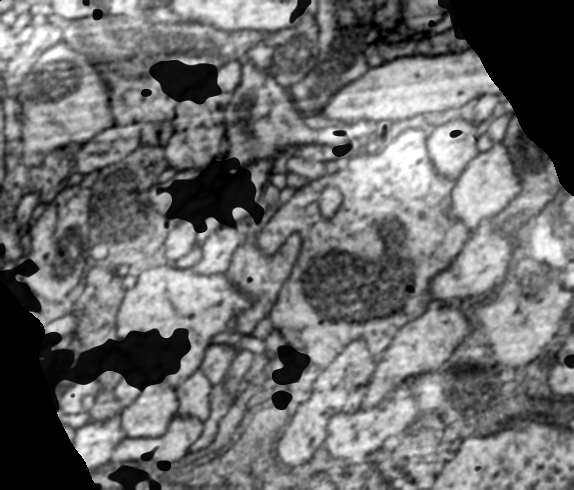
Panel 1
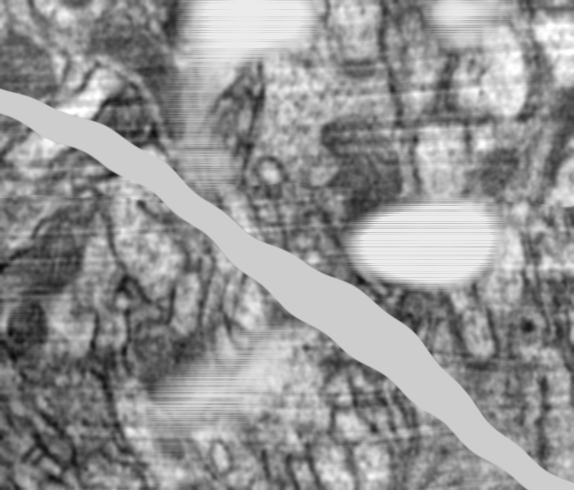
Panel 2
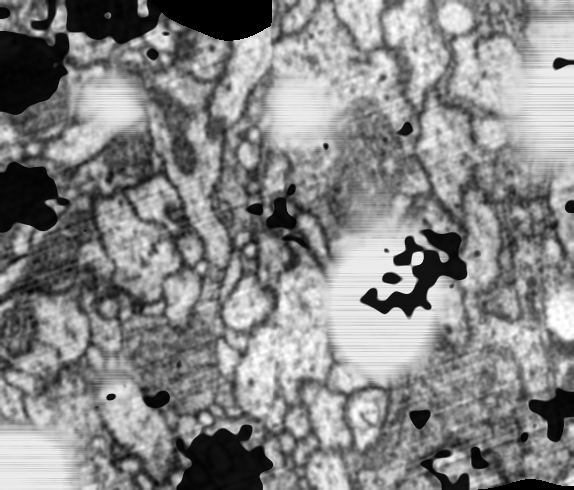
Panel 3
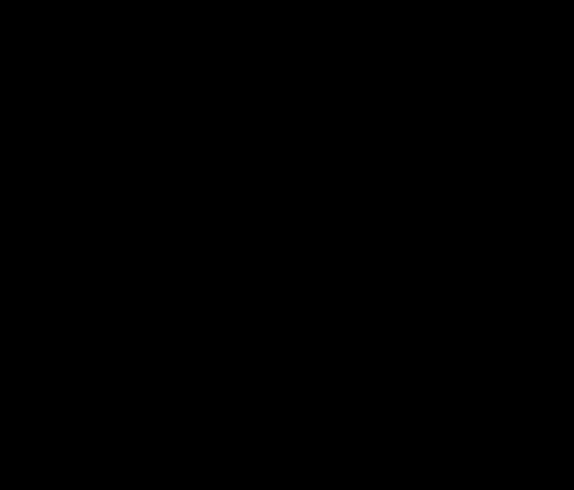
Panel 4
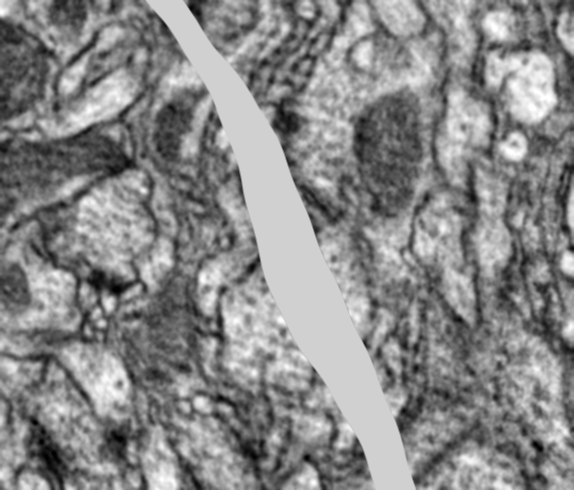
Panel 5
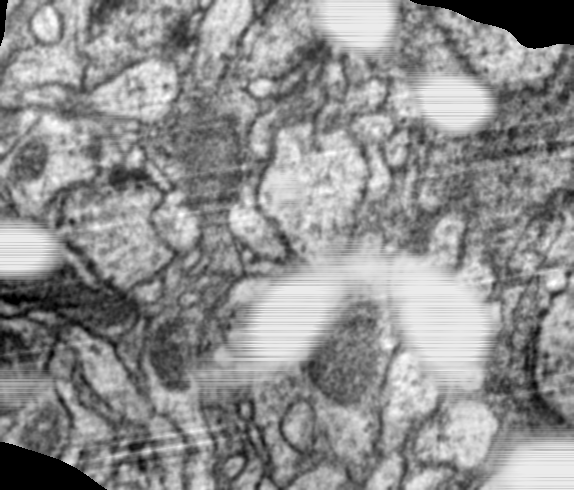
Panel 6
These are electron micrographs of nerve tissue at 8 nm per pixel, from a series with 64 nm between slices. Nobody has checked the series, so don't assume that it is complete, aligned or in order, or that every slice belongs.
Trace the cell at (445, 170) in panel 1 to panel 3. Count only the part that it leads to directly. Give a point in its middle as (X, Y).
(295, 19)

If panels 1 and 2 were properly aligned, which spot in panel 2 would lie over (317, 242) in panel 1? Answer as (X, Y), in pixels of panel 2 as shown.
(330, 204)

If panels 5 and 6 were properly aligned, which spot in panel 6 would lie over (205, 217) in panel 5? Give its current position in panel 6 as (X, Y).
(223, 272)

